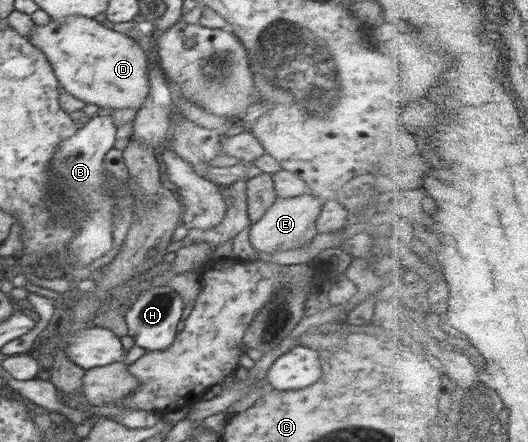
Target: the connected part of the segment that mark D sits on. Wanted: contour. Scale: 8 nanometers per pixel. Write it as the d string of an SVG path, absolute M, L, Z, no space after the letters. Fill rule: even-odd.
M84 16L66 18L65 22L52 20L46 25L34 26L26 38L47 57L60 88L75 99L80 99L85 104L94 104L100 107L102 112L124 108L134 109L137 112L146 103L150 93L147 56L136 39L133 40L127 34L113 30L109 24L104 25L94 18Z

